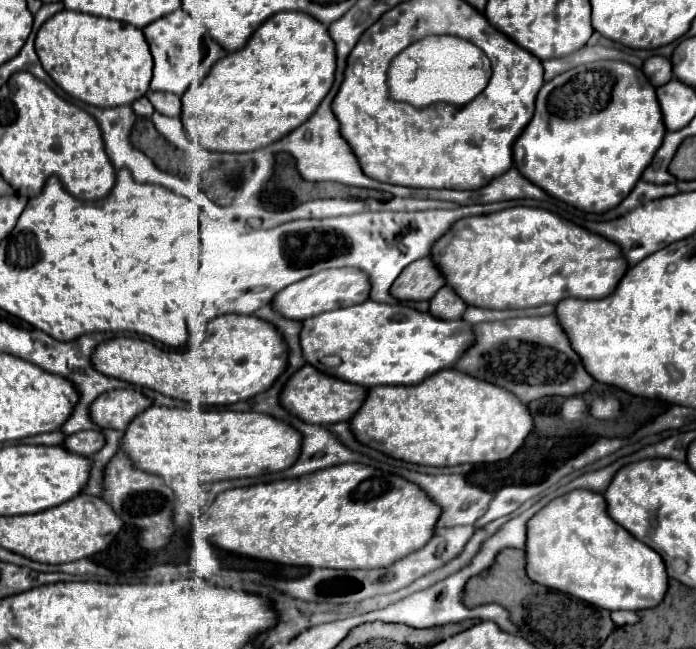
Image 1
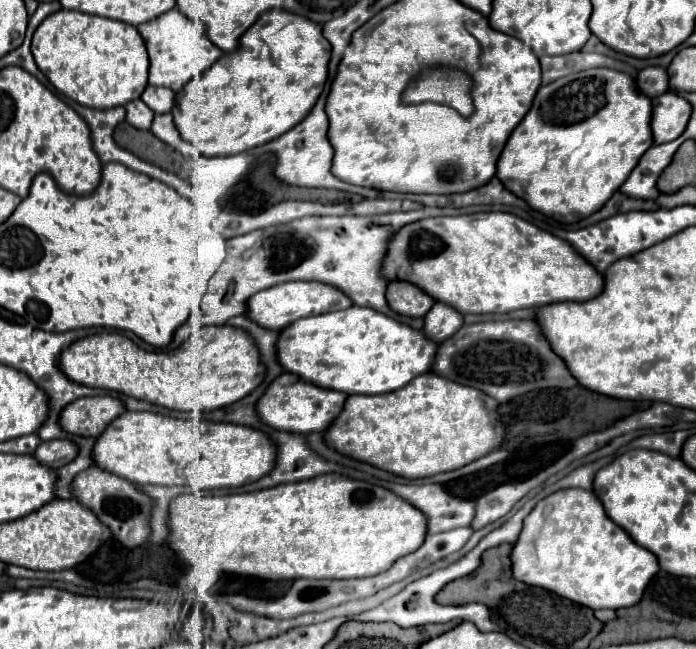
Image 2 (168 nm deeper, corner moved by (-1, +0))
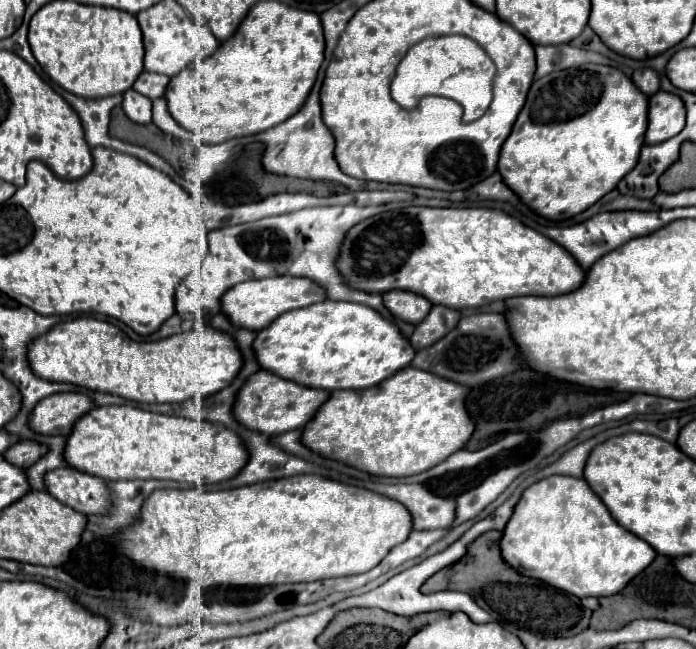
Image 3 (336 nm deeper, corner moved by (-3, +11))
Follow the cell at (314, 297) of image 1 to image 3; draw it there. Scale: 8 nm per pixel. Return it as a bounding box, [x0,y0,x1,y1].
[222,275,326,331]

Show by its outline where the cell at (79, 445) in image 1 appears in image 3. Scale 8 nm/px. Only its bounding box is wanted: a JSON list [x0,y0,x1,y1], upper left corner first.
[2,441,46,469]

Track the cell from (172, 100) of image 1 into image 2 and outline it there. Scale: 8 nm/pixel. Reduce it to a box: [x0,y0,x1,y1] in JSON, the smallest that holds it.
[142,86,176,114]

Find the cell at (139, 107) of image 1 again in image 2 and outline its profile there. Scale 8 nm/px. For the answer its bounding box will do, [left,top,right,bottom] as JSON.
[126,100,154,128]

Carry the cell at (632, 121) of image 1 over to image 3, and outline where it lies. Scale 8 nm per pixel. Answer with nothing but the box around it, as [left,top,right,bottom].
[498,63,648,221]

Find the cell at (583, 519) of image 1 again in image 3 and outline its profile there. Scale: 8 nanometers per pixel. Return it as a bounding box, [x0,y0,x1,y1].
[500,475,656,597]

